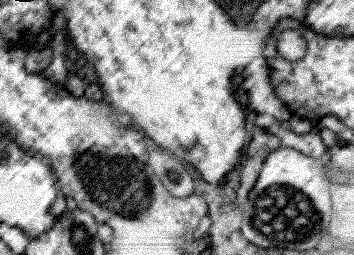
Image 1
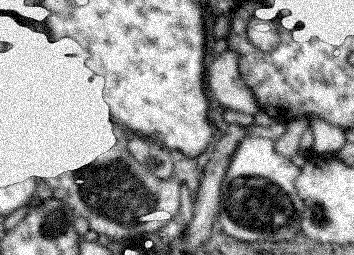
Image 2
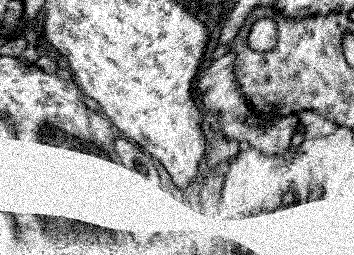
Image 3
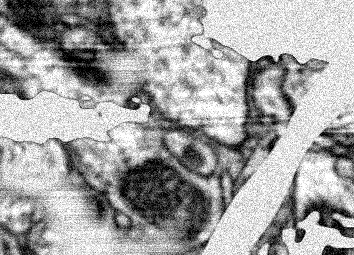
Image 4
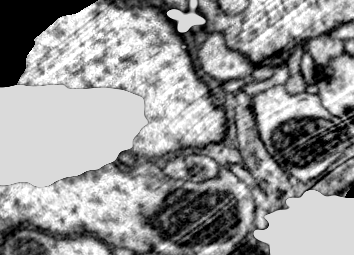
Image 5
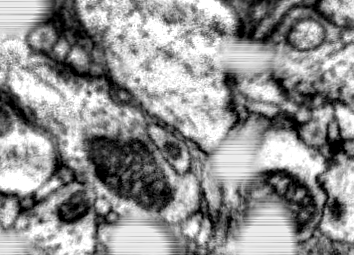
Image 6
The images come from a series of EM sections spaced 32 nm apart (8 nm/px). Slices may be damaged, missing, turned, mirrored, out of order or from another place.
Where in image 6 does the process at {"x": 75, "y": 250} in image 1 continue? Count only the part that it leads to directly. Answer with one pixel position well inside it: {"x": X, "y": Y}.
{"x": 58, "y": 230}

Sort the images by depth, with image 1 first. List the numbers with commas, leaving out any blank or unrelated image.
1, 3, 6, 2, 5, 4

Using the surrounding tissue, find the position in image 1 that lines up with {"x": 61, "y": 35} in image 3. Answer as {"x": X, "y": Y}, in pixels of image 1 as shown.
{"x": 85, "y": 32}

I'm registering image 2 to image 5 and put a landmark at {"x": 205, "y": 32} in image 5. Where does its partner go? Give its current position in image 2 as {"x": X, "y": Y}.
{"x": 221, "y": 46}

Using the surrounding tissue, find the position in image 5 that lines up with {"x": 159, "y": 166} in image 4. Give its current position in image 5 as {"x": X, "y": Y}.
{"x": 177, "y": 195}

